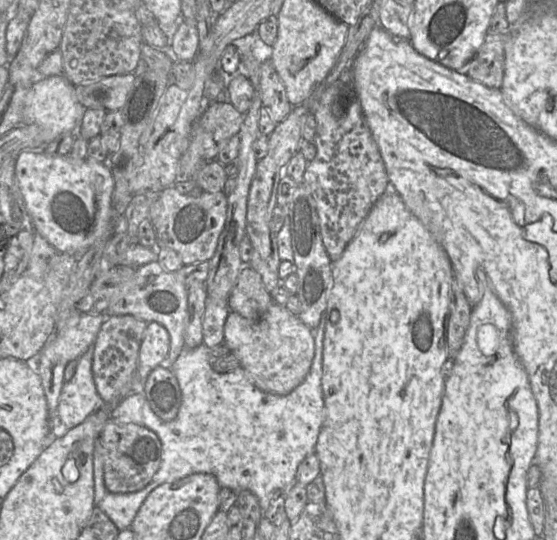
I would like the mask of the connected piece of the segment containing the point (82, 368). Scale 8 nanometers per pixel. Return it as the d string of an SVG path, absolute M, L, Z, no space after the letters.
M94 344L78 359L76 372L62 388L57 414L68 431L106 403L97 392L92 374Z

